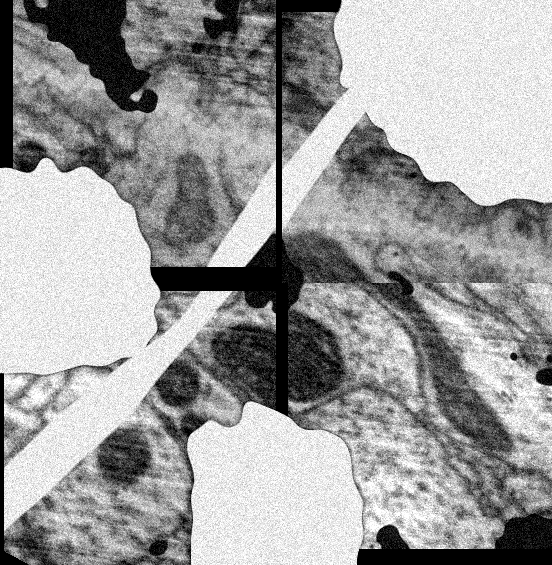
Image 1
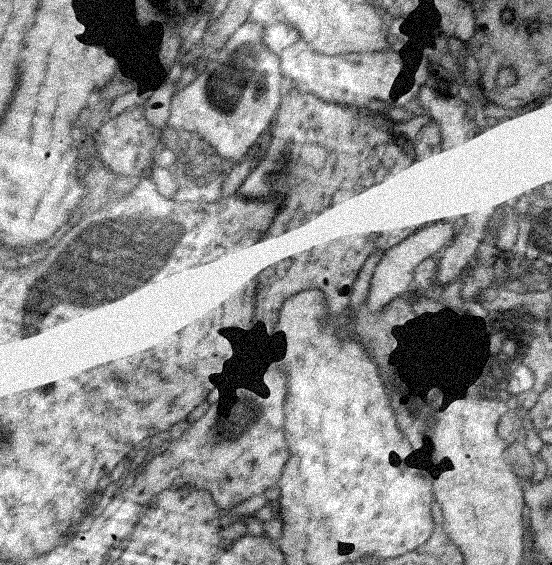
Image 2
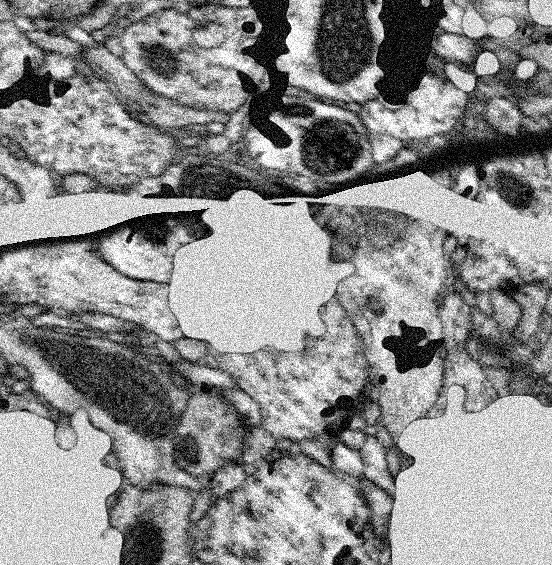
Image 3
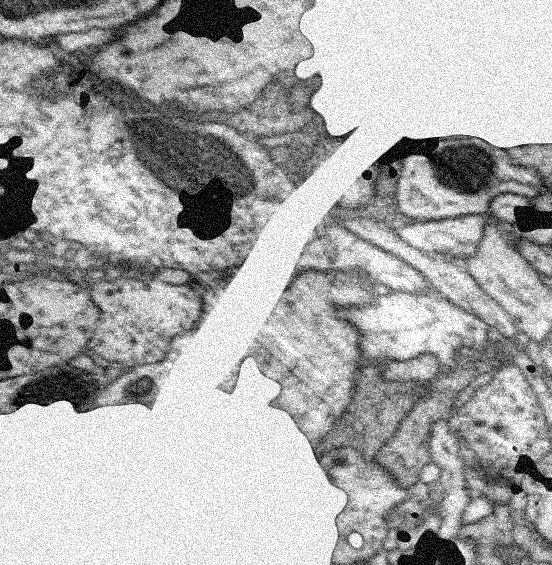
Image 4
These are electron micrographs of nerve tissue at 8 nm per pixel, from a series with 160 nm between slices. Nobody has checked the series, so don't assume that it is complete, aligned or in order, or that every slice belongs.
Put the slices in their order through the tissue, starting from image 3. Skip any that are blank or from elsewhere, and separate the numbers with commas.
3, 1, 2, 4

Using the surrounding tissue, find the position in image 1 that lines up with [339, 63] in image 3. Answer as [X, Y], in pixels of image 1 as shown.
[157, 470]

